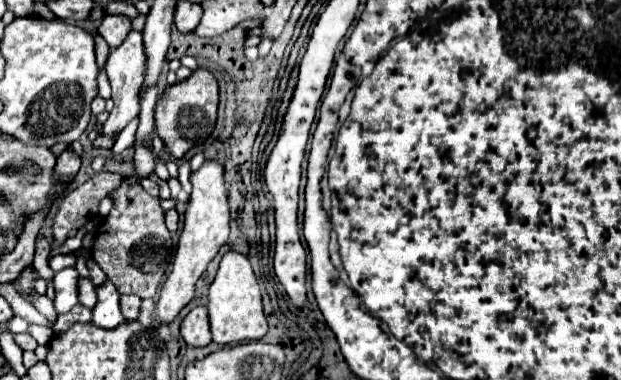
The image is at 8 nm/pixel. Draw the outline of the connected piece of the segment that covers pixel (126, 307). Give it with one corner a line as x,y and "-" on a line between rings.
122,296
120,298
120,308
126,320
136,320
140,314
140,304
142,300
138,296

